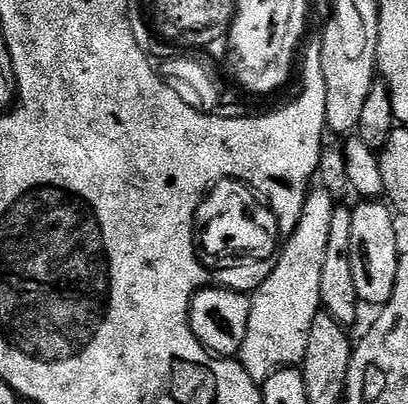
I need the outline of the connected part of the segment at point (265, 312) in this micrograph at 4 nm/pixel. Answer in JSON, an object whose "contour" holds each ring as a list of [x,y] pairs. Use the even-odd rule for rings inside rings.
{"contour":[[[312,187],[293,234],[286,237],[271,273],[258,281],[251,296],[249,330],[245,330],[237,363],[257,382],[268,380],[282,368],[302,365],[309,346],[309,329],[321,310],[321,266],[325,266],[329,226],[336,206],[337,200],[331,197],[329,189]]]}

